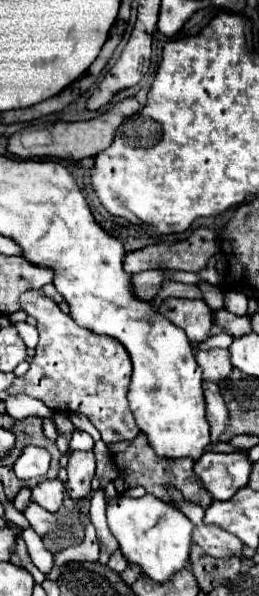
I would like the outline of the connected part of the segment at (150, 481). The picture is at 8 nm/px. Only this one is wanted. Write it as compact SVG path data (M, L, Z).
M138 434L134 440L130 442L118 442L118 444L110 444L110 452L114 456L114 464L120 470L116 484L118 492L124 492L132 486L144 486L146 492L170 502L168 494L166 494L166 486L174 484L186 500L200 504L202 508L208 508L212 504L212 496L210 492L206 492L206 488L202 488L202 484L198 484L198 476L194 476L194 460L168 460L168 458L160 458L152 446L148 444L144 434Z

